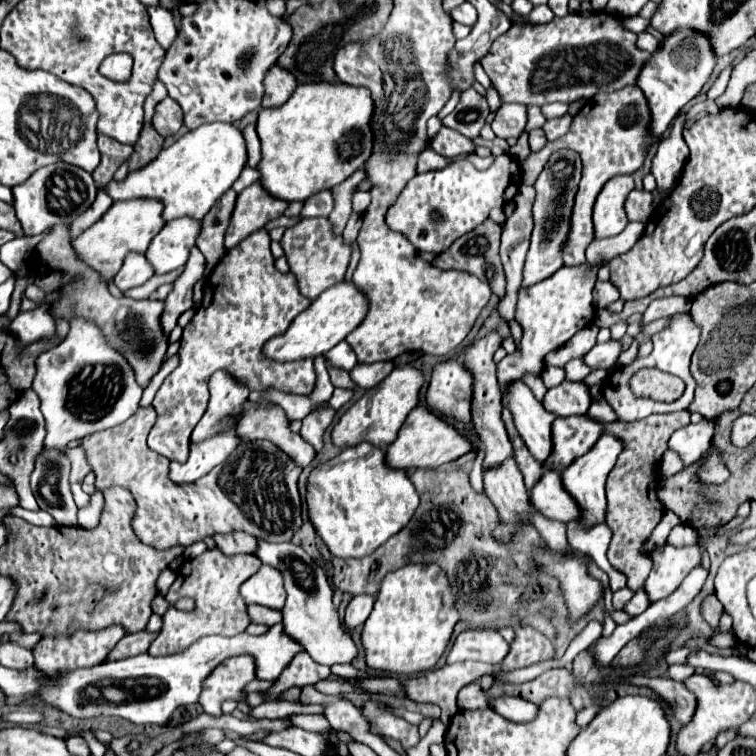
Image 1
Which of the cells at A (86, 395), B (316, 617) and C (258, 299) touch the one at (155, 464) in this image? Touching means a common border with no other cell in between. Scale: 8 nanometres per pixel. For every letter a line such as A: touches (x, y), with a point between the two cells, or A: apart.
A: touches (108, 427)
B: touches (273, 541)
C: touches (148, 434)

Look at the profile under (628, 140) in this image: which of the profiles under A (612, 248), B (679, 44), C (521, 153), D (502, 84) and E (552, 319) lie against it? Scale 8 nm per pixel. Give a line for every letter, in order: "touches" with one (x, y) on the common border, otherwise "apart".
A: touches (587, 247)
B: touches (648, 111)
C: touches (525, 157)
D: touches (611, 91)
E: touches (574, 264)

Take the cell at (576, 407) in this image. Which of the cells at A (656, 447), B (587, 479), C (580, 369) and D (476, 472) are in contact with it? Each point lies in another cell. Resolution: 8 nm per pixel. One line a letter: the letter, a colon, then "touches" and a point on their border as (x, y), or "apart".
A: apart
B: apart
C: touches (573, 381)
D: apart

